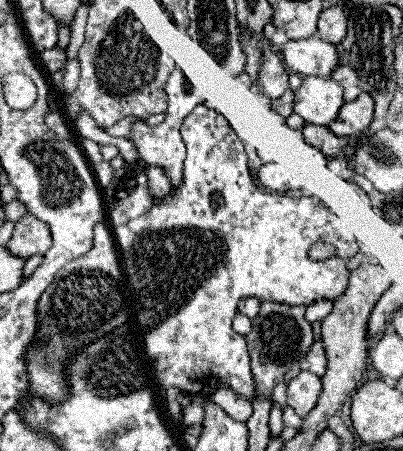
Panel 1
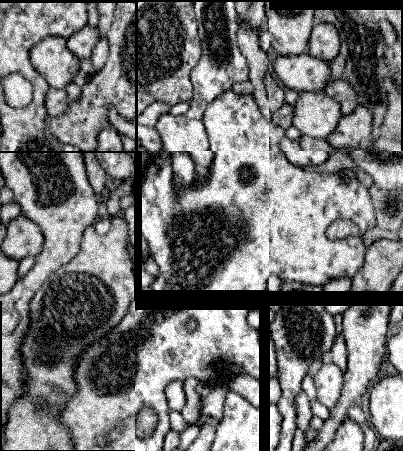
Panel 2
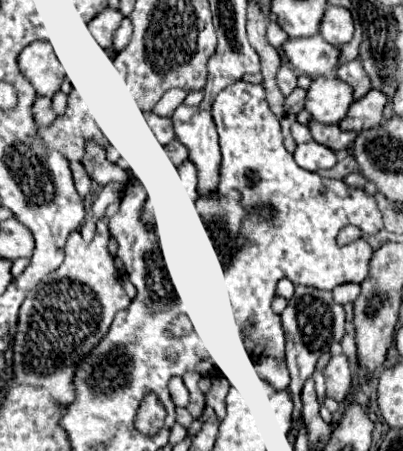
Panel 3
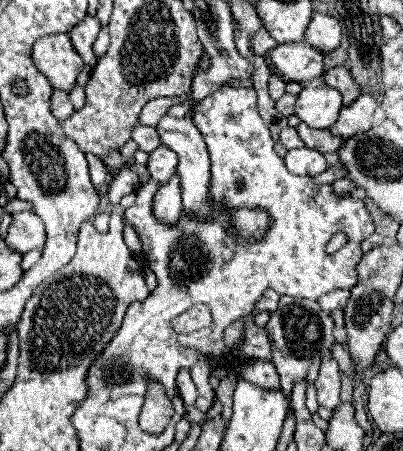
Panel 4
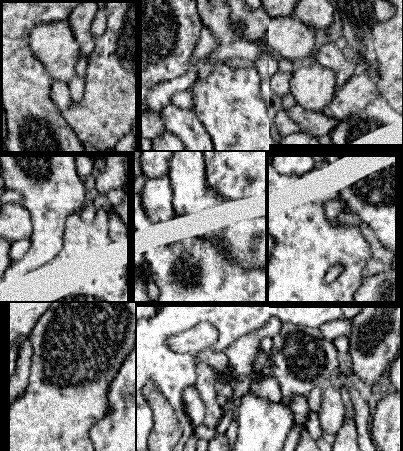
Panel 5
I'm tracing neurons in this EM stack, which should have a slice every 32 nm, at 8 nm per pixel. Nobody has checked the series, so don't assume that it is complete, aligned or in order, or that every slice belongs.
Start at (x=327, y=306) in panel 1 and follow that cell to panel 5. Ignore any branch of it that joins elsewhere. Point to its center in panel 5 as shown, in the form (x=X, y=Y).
(x=336, y=328)

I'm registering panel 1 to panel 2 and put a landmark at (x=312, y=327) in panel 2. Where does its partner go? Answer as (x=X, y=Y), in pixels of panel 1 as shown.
(x=289, y=337)

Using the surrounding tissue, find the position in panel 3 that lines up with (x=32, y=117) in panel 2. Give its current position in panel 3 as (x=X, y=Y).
(x=16, y=123)

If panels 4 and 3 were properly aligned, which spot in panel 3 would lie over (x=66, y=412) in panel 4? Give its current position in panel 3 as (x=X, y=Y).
(x=60, y=415)

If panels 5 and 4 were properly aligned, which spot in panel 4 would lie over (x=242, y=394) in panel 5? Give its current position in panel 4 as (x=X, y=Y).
(x=237, y=378)

